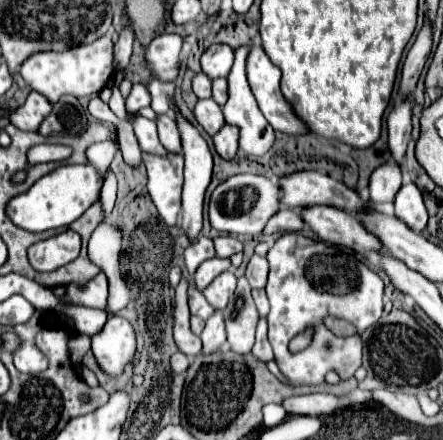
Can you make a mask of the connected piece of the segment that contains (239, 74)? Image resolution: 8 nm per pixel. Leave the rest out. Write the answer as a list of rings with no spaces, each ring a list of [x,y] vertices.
[[[243,47],[235,49],[235,63],[233,63],[231,73],[227,77],[227,81],[229,81],[229,101],[223,105],[223,115],[225,115],[227,123],[237,125],[241,129],[239,147],[243,151],[247,151],[249,155],[265,155],[275,141],[275,133],[273,133],[273,127],[263,117],[263,113],[257,109],[257,101],[255,101],[255,97],[251,93],[251,87],[247,83],[247,77],[245,77],[245,59],[247,59],[247,51]]]

